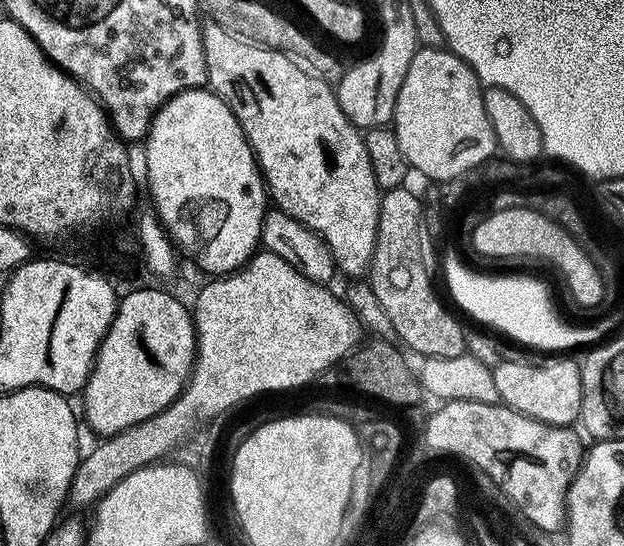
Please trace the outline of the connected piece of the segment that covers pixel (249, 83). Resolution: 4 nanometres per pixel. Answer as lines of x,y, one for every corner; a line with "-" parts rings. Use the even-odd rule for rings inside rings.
209,19
203,25
202,38
207,87
230,106
234,118
242,126
264,177
271,203
320,235
330,246
332,259
344,276
363,277
372,267
382,190
374,178
374,166
370,164
370,154
366,154
361,129
342,114
335,87
285,52
267,48
264,44
253,44
251,40
226,30
217,20

